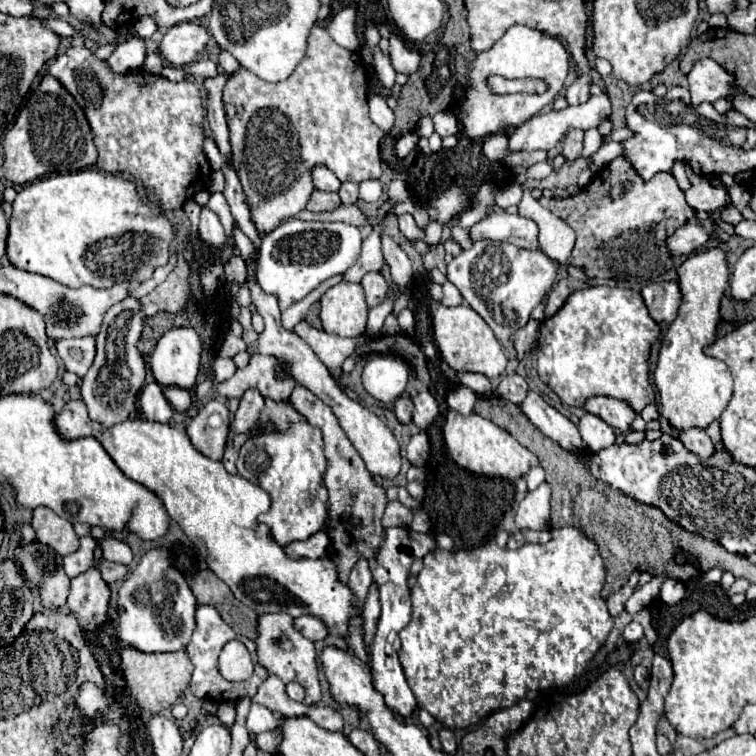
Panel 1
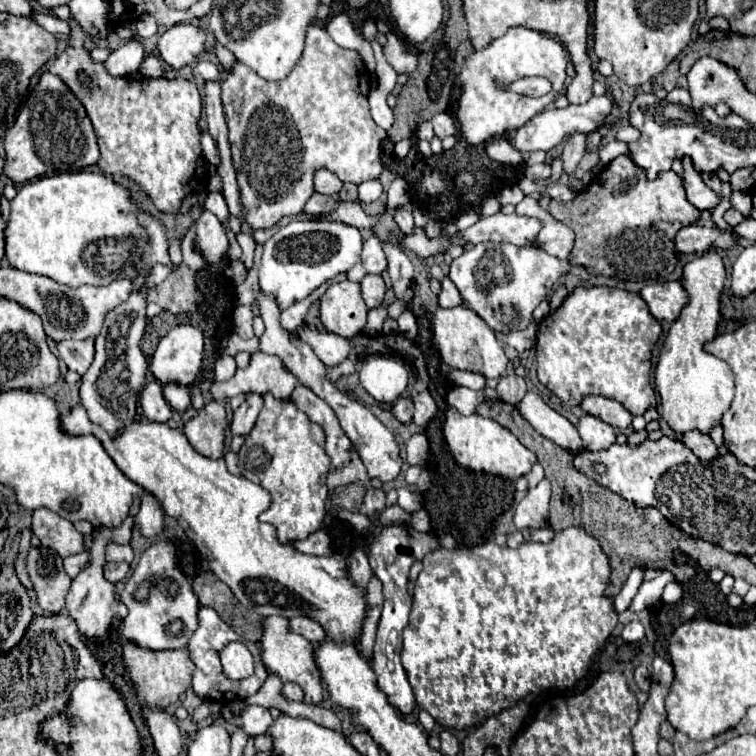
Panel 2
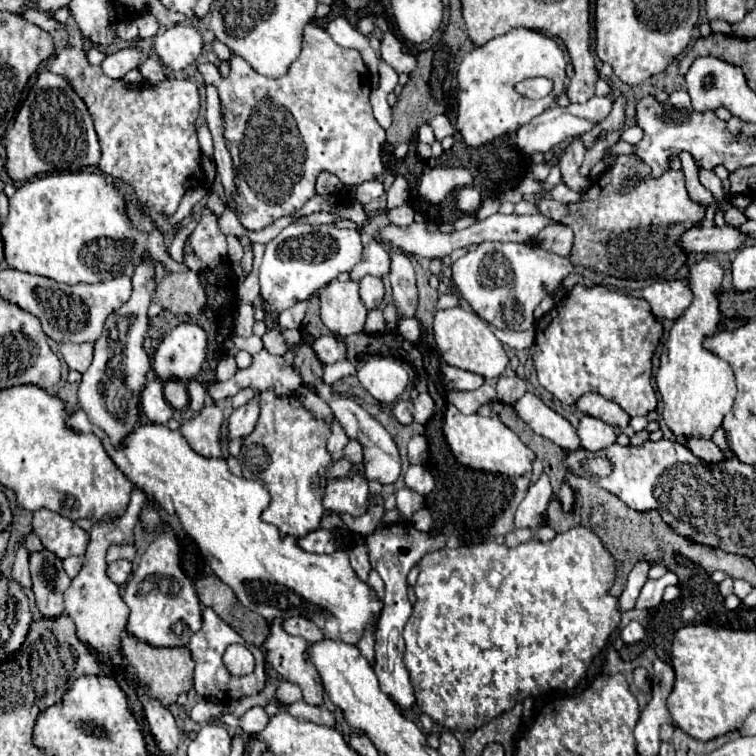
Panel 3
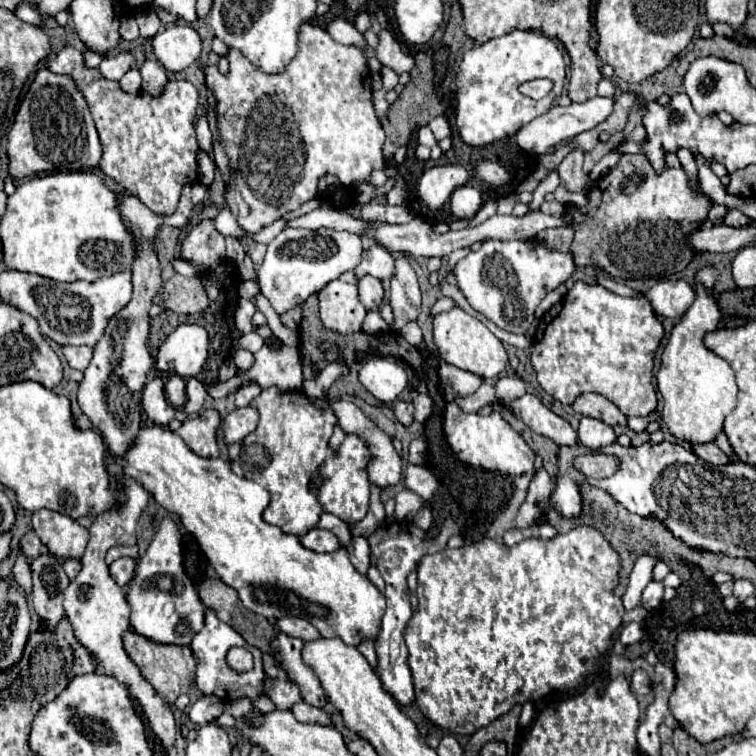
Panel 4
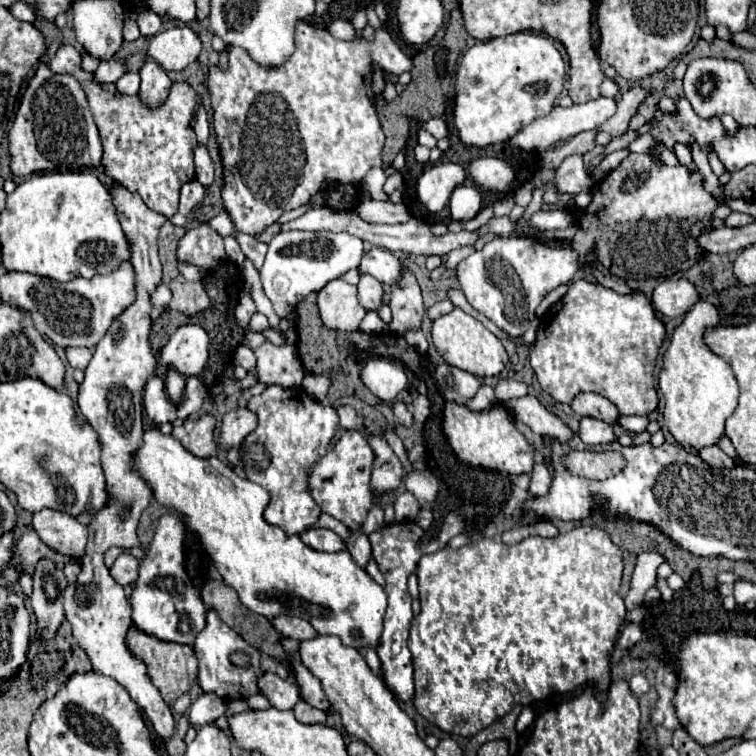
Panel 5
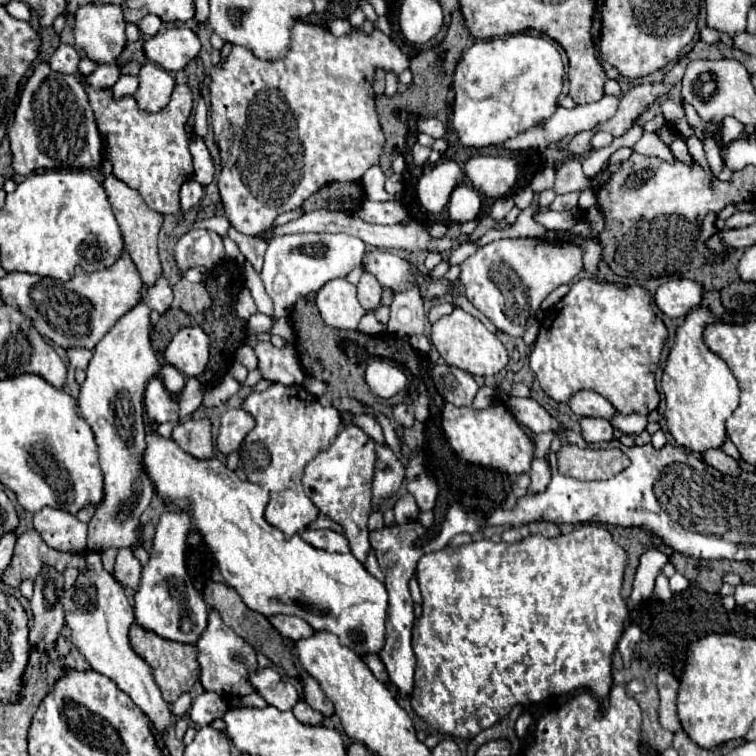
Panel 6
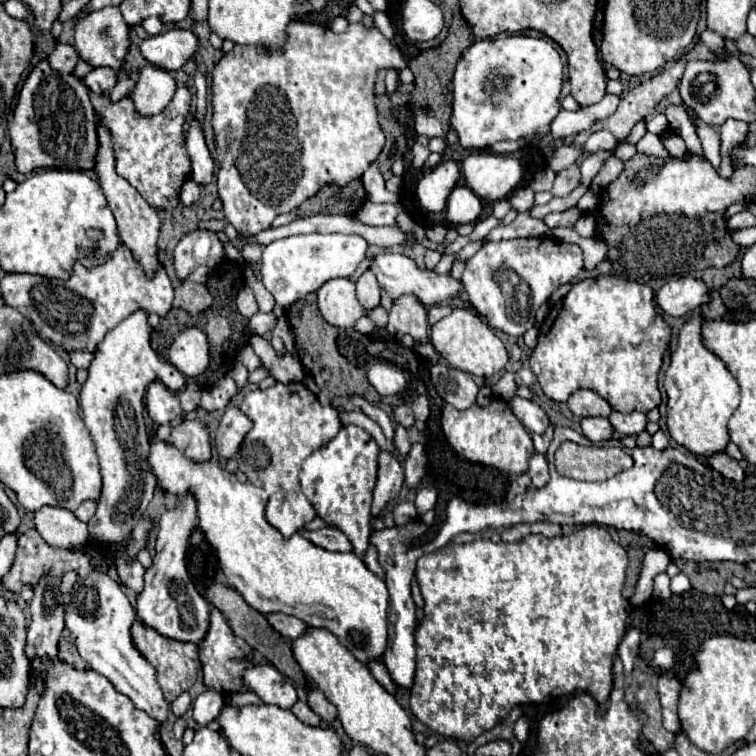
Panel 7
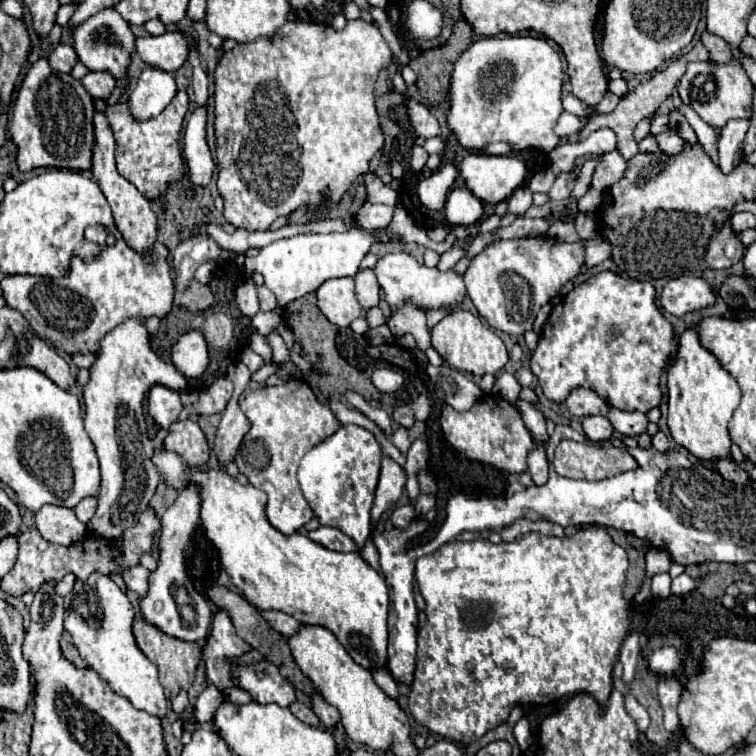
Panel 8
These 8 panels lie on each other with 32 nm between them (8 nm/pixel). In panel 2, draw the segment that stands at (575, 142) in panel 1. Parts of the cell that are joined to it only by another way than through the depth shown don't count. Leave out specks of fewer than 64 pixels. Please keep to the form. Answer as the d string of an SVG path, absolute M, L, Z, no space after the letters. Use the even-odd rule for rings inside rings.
M572 134L566 138L564 142L564 152L562 152L562 160L564 160L564 170L568 174L572 174L574 166L582 160L584 156L584 134Z

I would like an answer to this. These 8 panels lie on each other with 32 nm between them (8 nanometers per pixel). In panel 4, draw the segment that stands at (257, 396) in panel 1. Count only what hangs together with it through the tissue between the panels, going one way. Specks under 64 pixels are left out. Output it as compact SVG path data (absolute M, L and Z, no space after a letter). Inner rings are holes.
M250 404L230 412L224 418L224 440L226 440L226 444L242 442L256 428L256 422L258 422L258 414L256 414L256 408Z

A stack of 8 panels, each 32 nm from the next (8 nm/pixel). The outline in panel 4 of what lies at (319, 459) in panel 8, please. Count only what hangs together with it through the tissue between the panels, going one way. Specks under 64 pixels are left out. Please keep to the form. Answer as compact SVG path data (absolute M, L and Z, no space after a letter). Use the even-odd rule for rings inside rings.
M348 434L346 440L342 442L338 454L328 458L324 462L324 466L320 468L320 476L316 482L316 494L318 494L318 500L324 508L324 512L336 514L346 522L348 520L358 522L360 518L364 518L364 514L368 510L368 502L370 502L370 482L368 482L368 474L366 474L366 464L368 464L366 444L358 436ZM358 536L352 540L350 544L350 562L356 566L356 570L360 570L360 574L366 576L368 568L370 568L370 548L364 536Z

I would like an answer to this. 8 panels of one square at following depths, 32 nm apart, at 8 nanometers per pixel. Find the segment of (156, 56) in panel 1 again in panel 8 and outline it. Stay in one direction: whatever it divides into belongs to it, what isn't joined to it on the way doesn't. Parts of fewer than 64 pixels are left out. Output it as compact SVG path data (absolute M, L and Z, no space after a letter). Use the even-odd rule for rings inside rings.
M148 66L142 70L136 88L130 92L130 110L136 120L158 116L174 98L176 82L170 72Z

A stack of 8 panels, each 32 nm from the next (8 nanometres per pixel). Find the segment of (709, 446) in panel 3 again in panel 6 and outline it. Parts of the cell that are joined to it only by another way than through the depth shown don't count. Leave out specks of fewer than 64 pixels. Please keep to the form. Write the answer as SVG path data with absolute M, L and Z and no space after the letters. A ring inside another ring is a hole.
M720 448L716 450L704 450L702 454L702 460L710 466L714 466L716 470L724 472L724 474L738 474L740 472L740 466L734 458L730 458L728 454L724 454Z

